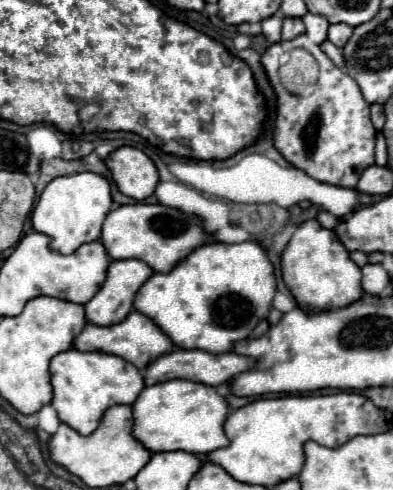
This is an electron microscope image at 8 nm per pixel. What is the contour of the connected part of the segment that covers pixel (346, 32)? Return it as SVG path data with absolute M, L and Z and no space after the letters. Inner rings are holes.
M336 23L336 25L330 25L330 31L328 31L328 39L336 45L336 47L344 47L348 43L348 39L352 37L352 27L350 25L344 25L344 23Z

